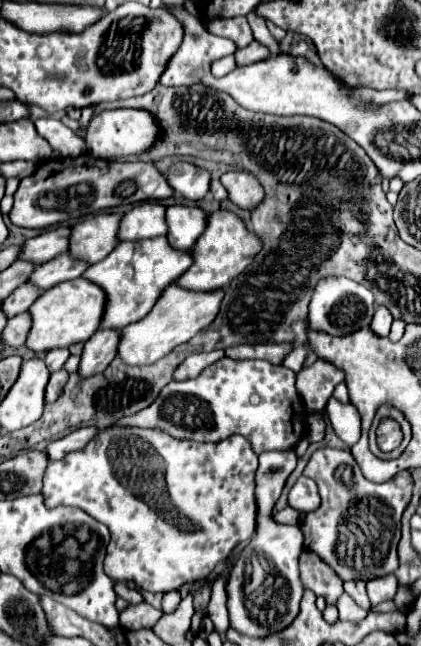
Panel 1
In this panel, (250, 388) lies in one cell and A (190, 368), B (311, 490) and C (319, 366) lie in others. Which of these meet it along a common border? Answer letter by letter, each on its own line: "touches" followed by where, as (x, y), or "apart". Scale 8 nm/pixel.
A: touches (200, 371)
B: apart
C: touches (297, 390)

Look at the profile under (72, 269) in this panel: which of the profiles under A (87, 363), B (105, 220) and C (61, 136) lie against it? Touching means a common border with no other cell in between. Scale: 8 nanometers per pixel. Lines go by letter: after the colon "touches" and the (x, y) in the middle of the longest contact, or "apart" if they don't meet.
A: apart
B: touches (77, 259)
C: apart

